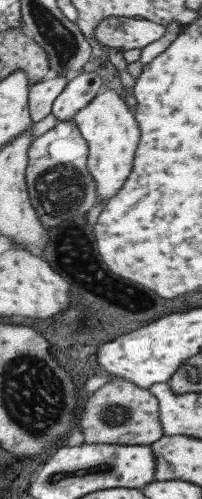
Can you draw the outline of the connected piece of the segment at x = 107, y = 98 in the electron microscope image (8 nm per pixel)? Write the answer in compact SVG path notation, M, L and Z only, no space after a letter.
M108 89L95 95L86 105L70 119L79 129L80 135L87 143L86 165L95 181L95 190L99 200L107 199L119 190L127 179L132 167L132 158L139 140L139 127L125 101L115 90Z

